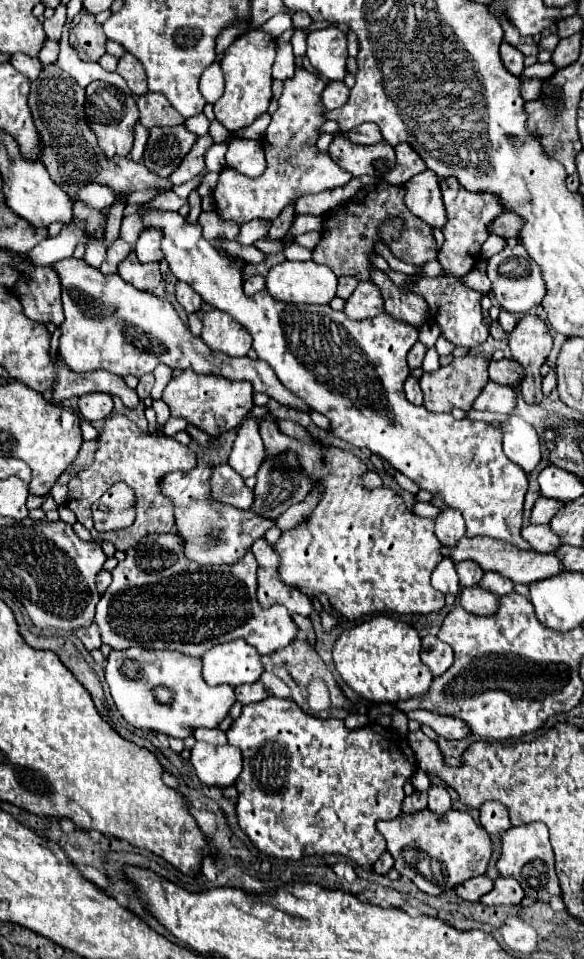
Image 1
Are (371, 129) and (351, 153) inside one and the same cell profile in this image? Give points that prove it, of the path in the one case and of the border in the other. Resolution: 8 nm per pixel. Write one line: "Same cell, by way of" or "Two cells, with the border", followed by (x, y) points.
Two cells, with the border (342, 134), (347, 140), (349, 140), (349, 142), (358, 145), (373, 145), (379, 143), (382, 140)

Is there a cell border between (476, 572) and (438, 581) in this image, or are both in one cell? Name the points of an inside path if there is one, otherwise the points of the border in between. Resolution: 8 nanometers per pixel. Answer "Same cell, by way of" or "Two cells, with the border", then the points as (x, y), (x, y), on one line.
Two cells, with the border (455, 563), (455, 570), (457, 571), (459, 582), (462, 588)

